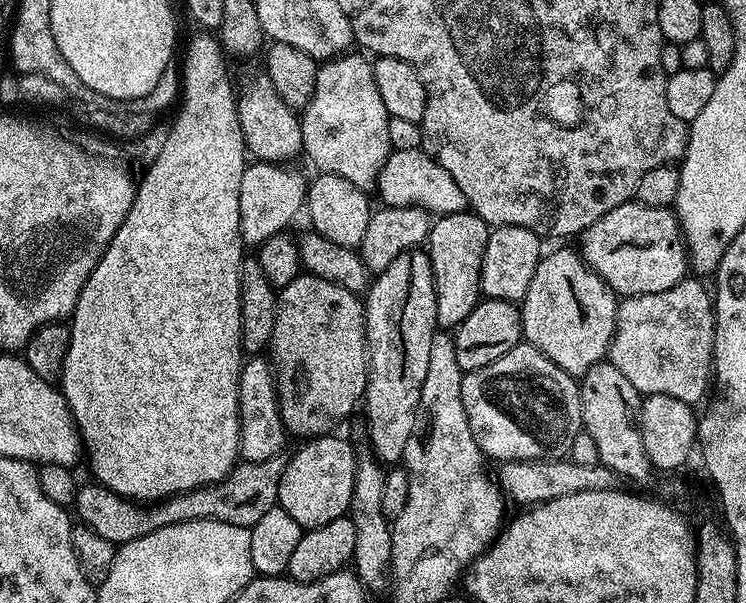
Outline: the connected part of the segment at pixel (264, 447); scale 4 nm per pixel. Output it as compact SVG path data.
M263 355L245 359L240 370L240 454L250 463L274 458L285 451L284 418L280 413L280 393L273 365Z

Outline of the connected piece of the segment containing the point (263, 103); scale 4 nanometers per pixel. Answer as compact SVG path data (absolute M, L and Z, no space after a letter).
M267 71L244 72L238 76L238 91L236 92L236 109L238 122L242 126L244 147L252 152L260 162L288 162L295 152L304 147L302 142L302 126L297 109L282 102L282 94L274 90L274 82L270 82Z

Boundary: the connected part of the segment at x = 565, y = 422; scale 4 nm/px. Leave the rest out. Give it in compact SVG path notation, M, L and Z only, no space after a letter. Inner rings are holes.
M527 342L516 344L514 350L502 354L502 358L490 362L490 366L482 366L473 372L465 372L462 378L462 406L466 410L466 418L470 422L470 430L478 442L481 453L485 457L493 456L496 462L507 462L510 460L555 460L567 457L571 453L574 438L582 431L584 423L582 406L580 405L579 383L573 376L566 374L566 370L562 370L554 362L550 362L550 358L546 358L546 354L542 354L534 345Z

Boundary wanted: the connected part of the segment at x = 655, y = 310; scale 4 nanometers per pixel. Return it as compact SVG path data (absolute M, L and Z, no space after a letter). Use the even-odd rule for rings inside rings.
M685 278L665 292L630 296L619 301L616 309L616 335L610 349L610 363L618 370L622 370L622 374L626 374L630 386L634 386L634 390L638 390L641 397L666 394L670 398L678 398L678 402L696 406L704 395L705 397L709 395L710 381L714 376L712 347L716 333L716 314L709 289L707 292L698 281L700 280L696 278Z

